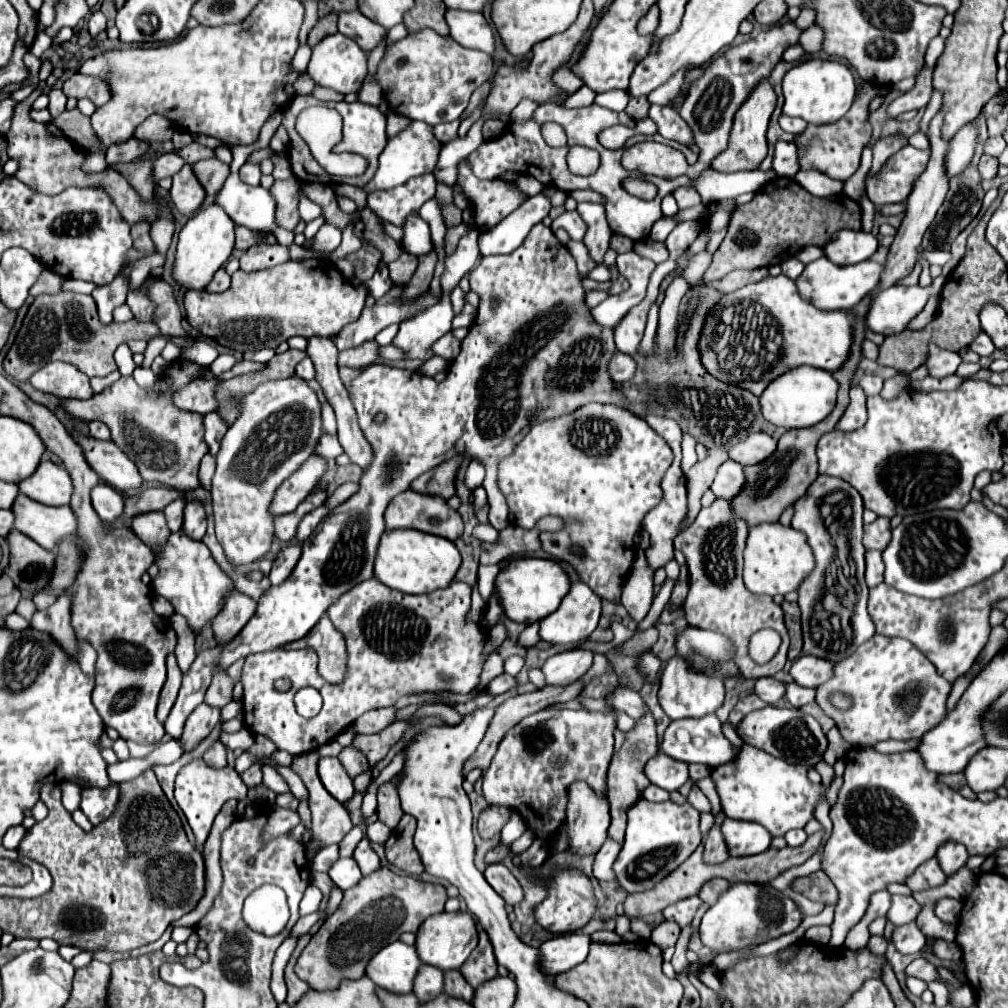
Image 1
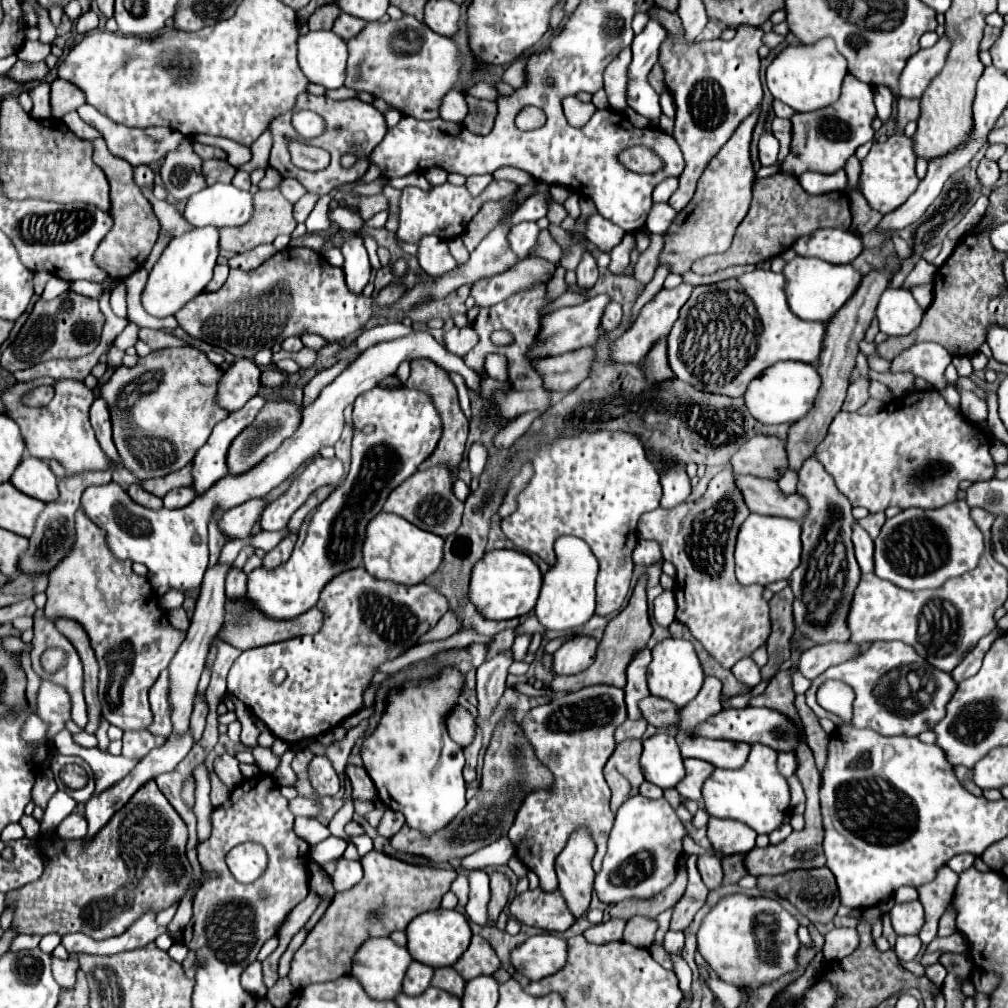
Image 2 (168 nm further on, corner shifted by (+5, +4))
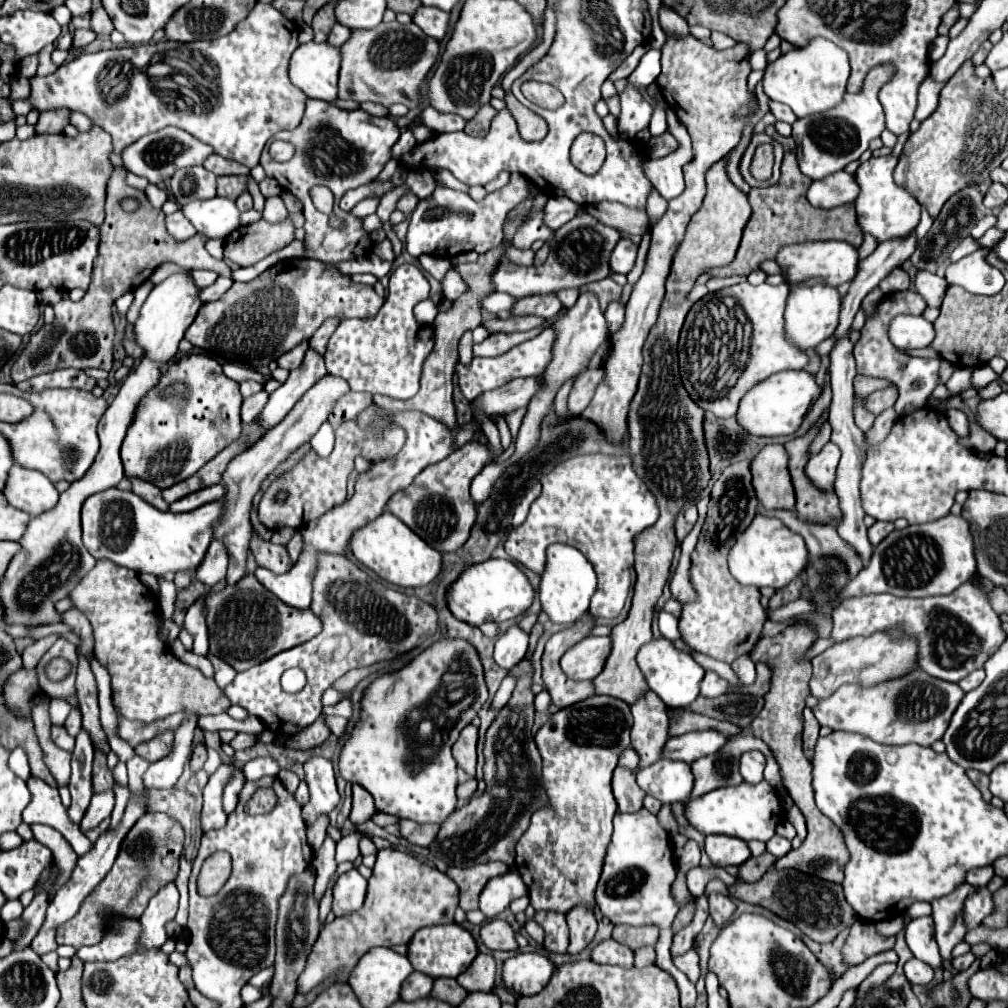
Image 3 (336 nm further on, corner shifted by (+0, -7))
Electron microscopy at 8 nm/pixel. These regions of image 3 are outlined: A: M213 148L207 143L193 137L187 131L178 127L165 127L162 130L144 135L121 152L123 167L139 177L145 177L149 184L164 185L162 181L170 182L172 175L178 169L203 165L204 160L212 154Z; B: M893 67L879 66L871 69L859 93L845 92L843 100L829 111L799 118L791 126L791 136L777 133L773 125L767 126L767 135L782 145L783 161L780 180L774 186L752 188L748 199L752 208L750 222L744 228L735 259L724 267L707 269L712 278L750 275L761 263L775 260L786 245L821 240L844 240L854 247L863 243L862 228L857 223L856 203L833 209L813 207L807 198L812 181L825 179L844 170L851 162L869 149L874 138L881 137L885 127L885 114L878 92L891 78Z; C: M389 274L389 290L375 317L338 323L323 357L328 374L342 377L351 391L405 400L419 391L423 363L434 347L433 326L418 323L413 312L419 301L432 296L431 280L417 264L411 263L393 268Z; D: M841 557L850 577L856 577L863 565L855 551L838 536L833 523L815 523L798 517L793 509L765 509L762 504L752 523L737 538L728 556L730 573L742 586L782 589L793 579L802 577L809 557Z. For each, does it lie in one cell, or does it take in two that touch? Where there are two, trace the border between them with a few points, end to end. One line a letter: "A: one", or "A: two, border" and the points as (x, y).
A: one
B: two, border (791, 136), (796, 146), (799, 170), (812, 180)
C: one
D: two, border (757, 514), (778, 518), (791, 530), (797, 532), (802, 537), (809, 556)

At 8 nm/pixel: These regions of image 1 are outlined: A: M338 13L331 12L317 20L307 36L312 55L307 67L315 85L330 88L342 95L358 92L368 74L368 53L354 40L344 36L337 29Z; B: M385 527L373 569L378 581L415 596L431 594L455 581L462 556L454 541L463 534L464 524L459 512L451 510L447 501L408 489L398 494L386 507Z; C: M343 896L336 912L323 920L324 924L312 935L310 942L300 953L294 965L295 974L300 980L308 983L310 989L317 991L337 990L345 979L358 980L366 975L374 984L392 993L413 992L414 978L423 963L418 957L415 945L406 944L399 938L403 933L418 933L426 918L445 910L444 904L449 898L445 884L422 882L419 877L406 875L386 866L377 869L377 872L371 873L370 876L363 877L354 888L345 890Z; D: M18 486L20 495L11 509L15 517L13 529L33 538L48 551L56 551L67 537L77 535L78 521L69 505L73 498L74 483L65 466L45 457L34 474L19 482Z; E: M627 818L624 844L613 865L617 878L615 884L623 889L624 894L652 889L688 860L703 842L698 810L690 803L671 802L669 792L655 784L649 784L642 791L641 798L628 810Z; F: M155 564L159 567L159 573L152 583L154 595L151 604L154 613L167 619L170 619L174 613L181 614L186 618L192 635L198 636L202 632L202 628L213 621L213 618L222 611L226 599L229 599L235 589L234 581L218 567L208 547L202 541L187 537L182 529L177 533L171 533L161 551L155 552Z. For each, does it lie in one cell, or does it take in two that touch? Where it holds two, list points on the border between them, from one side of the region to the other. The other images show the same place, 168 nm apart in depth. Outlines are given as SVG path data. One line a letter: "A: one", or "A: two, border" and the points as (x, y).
A: two, border (337, 32), (326, 35), (312, 49)
B: two, border (386, 531), (398, 528), (419, 529), (445, 537), (453, 542)
C: two, border (399, 939), (384, 945), (367, 962), (365, 974)
D: two, border (20, 493), (24, 493), (41, 503), (53, 506), (68, 505)
E: two, border (641, 797), (656, 802), (669, 799)
F: two, border (154, 594), (161, 595), (171, 605), (174, 612)

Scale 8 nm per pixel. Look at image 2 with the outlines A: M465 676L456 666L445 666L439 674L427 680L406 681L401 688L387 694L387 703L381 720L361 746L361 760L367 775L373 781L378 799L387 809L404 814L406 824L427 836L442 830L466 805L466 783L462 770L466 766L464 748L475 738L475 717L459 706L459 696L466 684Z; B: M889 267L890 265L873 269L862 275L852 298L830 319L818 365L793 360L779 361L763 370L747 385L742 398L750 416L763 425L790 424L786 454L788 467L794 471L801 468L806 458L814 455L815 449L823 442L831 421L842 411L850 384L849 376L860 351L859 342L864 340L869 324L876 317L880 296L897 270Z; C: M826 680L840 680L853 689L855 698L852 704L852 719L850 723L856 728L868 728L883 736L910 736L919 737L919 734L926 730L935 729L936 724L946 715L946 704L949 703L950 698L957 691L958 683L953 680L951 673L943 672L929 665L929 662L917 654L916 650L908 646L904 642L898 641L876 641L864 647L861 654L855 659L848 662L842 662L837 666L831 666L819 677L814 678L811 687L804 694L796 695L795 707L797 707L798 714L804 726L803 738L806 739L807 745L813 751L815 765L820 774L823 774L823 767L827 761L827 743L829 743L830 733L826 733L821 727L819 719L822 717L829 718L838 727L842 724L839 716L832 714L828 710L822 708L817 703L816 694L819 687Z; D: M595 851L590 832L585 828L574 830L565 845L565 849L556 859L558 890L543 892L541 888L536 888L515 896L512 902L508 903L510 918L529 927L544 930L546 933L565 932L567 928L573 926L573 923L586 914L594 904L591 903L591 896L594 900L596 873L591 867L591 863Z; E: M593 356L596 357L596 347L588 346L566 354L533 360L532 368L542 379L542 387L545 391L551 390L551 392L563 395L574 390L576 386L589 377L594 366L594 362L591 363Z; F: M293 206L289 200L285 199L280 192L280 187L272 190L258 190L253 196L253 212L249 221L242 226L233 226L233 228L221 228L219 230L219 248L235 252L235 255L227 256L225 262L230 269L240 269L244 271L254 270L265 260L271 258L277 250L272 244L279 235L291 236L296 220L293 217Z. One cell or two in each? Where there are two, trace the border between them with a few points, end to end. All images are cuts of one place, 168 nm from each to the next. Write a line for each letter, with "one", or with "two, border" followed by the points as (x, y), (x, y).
A: two, border (458, 705), (446, 718), (445, 725), (448, 735), (463, 748)
B: two, border (816, 365), (816, 372), (820, 378), (820, 385), (816, 395), (804, 416), (790, 425)
C: two, border (806, 693), (806, 704), (819, 718)
D: two, border (558, 889), (566, 905), (575, 920)
E: one
F: two, border (271, 244), (261, 243), (251, 250), (235, 255)

